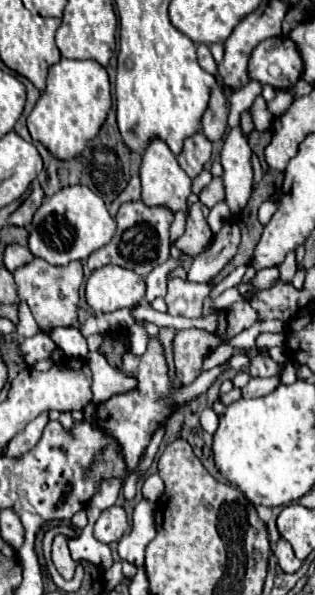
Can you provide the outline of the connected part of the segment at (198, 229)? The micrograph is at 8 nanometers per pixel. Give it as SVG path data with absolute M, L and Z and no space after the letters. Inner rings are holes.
M197 202L189 208L185 234L177 238L173 246L179 248L181 252L191 252L191 256L197 256L199 252L203 252L203 248L207 248L209 242L211 242L211 228L207 228L207 220L201 212L201 204Z

